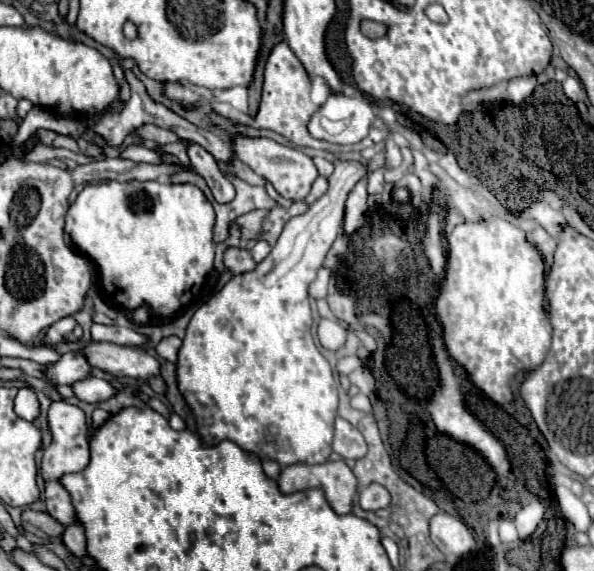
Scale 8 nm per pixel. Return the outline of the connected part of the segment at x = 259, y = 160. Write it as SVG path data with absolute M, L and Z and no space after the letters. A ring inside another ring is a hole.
M237 137L237 141L233 143L233 149L235 149L237 159L247 163L255 173L263 175L267 181L271 181L275 185L275 189L287 199L301 201L309 193L309 189L317 179L317 169L307 155L303 155L297 149L279 145L271 139L243 139L243 137Z

